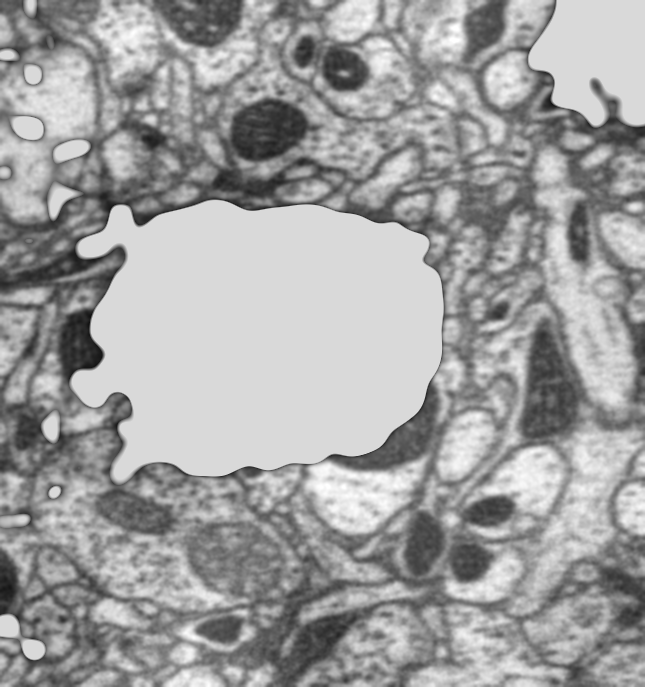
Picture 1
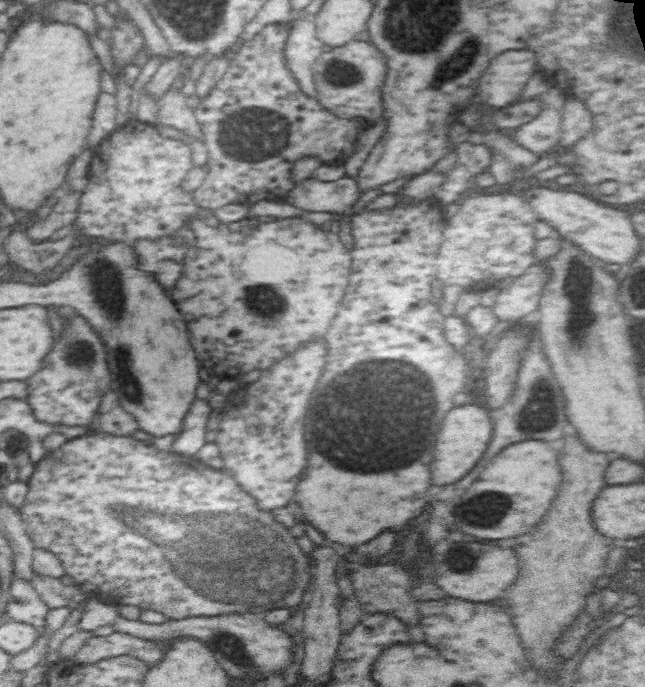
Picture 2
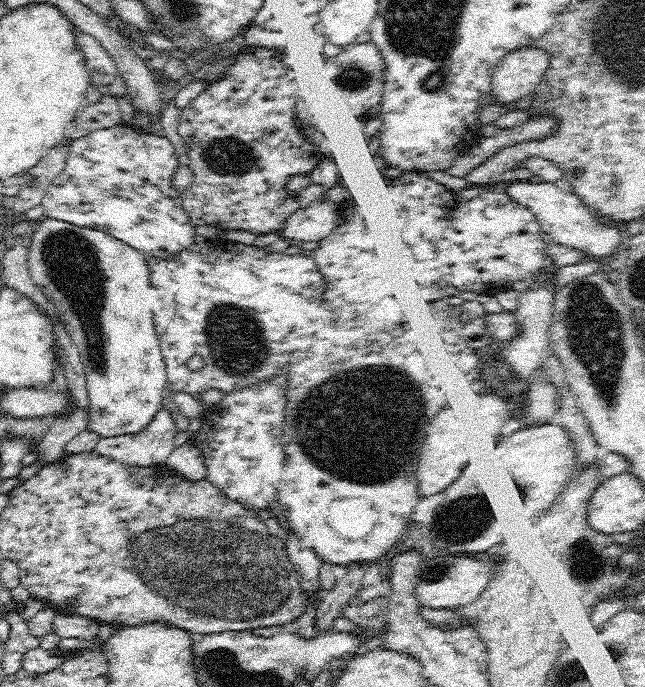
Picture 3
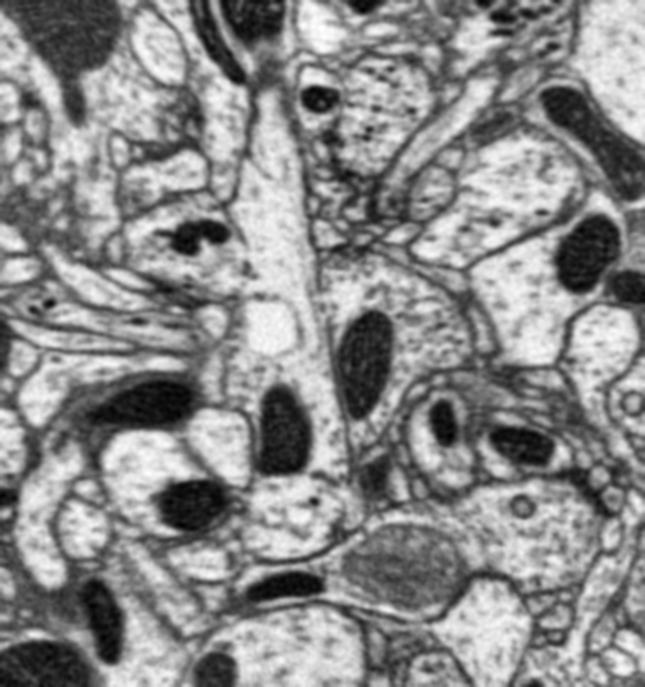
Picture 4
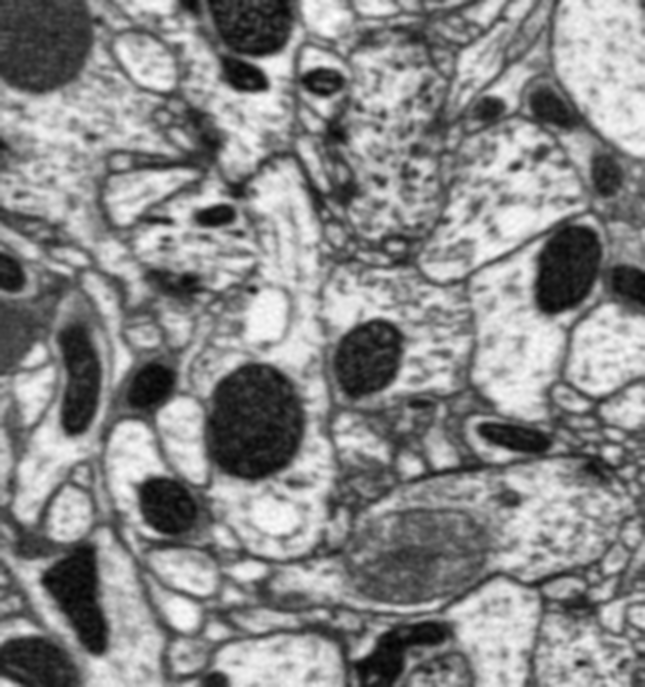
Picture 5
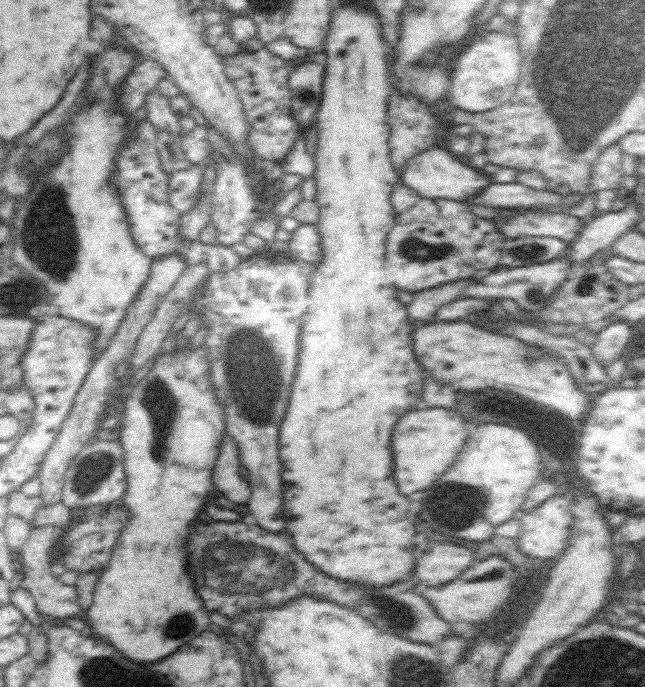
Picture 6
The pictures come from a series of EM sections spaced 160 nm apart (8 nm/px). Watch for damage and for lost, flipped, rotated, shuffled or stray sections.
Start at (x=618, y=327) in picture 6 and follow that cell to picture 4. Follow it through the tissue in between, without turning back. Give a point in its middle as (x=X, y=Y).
(x=22, y=357)

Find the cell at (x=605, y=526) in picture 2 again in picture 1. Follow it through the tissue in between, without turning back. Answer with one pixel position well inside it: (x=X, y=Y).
(x=641, y=508)

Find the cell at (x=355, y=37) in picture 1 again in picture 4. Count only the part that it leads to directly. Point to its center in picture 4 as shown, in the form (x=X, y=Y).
(x=321, y=30)

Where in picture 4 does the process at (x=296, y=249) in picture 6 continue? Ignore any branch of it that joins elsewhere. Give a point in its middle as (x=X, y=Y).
(x=325, y=236)

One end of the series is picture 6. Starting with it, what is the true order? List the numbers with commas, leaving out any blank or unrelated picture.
6, 4, 5, 3, 2, 1

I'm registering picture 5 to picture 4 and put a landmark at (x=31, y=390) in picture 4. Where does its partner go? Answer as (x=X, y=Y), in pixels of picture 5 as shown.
(x=54, y=379)

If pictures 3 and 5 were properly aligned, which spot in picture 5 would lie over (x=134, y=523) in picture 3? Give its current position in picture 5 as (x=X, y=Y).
(x=492, y=503)

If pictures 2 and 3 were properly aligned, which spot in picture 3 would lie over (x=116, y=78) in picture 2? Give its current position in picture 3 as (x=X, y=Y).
(x=104, y=84)

